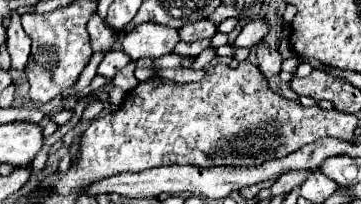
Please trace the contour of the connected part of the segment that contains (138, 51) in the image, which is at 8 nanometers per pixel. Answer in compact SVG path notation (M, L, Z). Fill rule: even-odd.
M146 22L136 26L130 34L124 36L122 48L126 54L130 54L132 60L140 60L140 58L156 60L162 58L164 54L172 54L178 42L180 42L178 30L154 22Z

